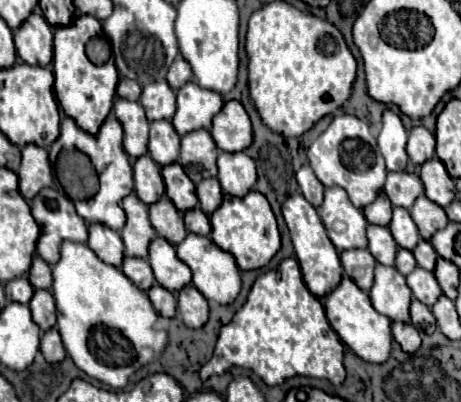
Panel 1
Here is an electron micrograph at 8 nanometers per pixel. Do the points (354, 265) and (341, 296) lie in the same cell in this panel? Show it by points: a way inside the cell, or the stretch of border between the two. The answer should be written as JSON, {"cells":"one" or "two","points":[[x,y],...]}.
{"cells":"two","points":[[344,275],[352,279],[352,281],[354,281],[354,283],[356,283],[356,285],[358,285],[360,289],[362,289],[362,291],[369,293]]}

